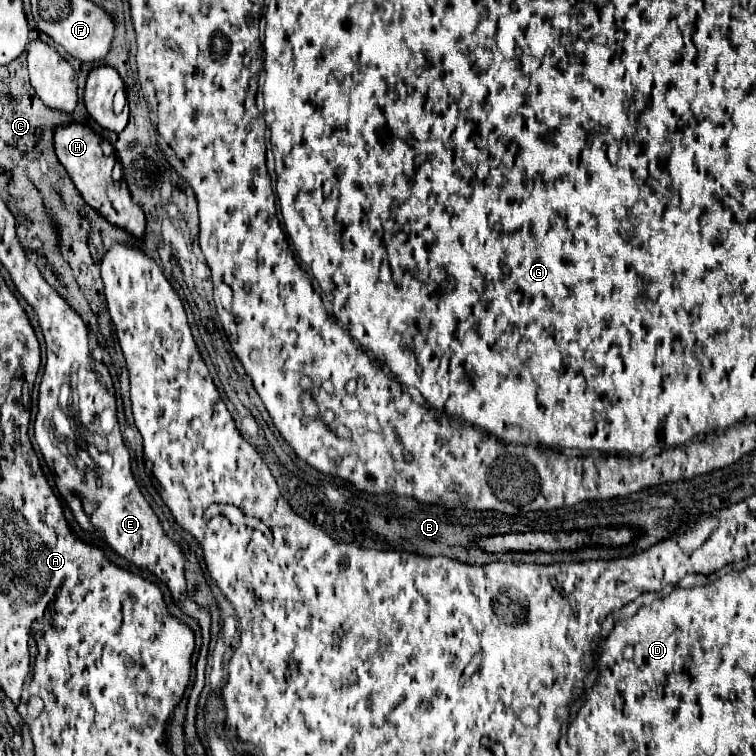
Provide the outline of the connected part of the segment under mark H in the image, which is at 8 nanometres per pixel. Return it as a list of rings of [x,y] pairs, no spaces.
[[[65,123],[65,125],[59,125],[53,131],[53,145],[55,145],[57,159],[67,169],[69,177],[73,179],[73,183],[79,189],[79,193],[83,195],[83,199],[93,209],[97,209],[109,223],[113,223],[117,227],[123,227],[123,229],[131,231],[135,237],[143,239],[145,215],[139,209],[139,205],[133,203],[131,192],[125,179],[122,178],[119,182],[111,179],[111,171],[113,171],[115,159],[105,157],[101,147],[99,147],[99,143],[101,143],[101,137],[91,127],[87,127],[83,123],[69,123],[69,125]]]

